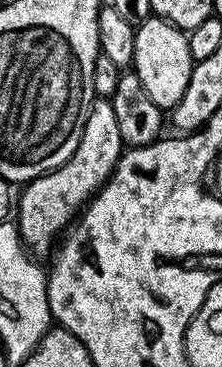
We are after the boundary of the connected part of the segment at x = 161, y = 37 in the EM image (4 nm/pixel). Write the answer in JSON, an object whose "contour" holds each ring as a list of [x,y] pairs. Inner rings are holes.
{"contour":[[[150,16],[143,25],[135,28],[136,51],[134,52],[133,72],[138,74],[140,83],[144,83],[144,91],[164,111],[173,110],[180,103],[184,91],[188,91],[190,76],[195,61],[188,51],[188,36],[183,30],[177,29],[163,17]]]}

